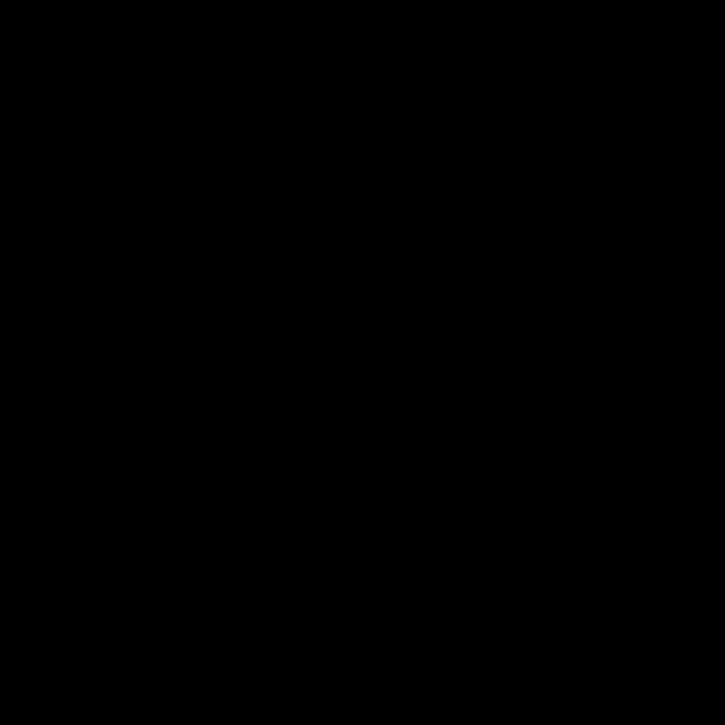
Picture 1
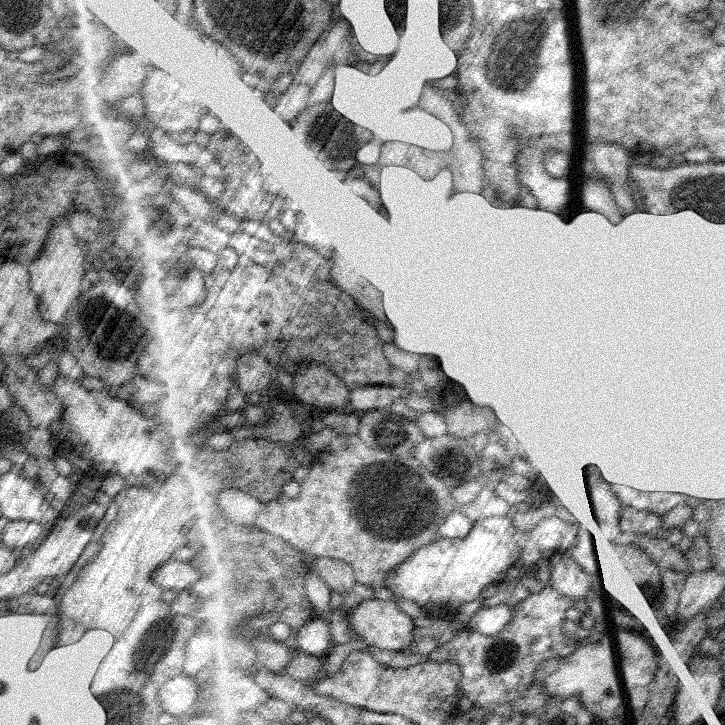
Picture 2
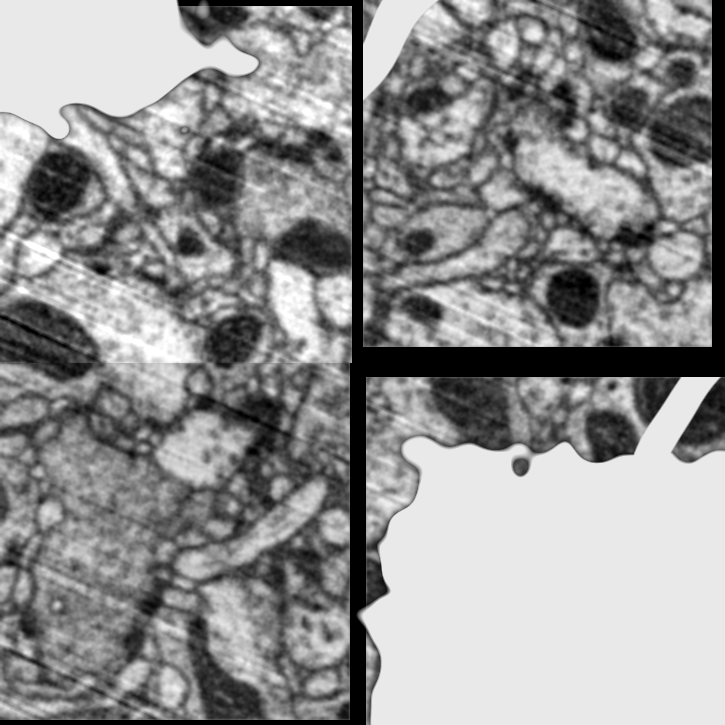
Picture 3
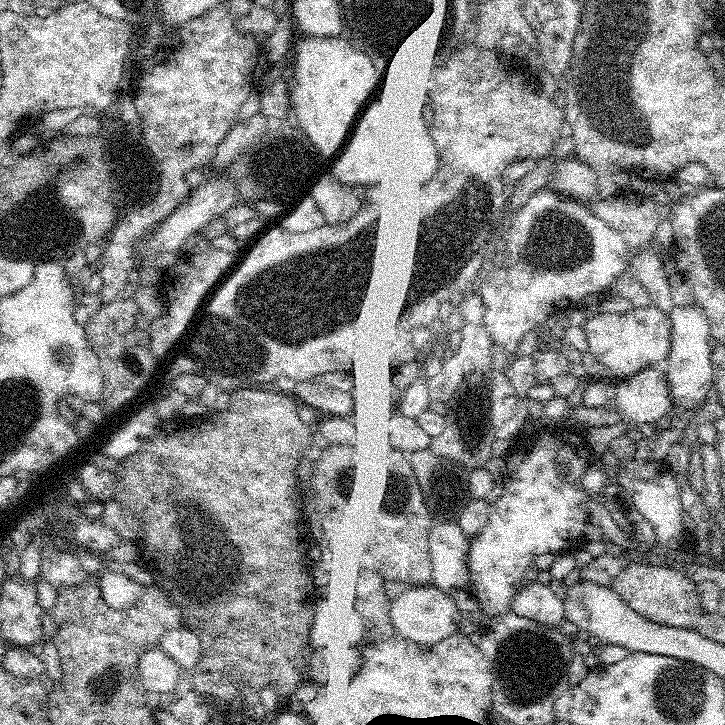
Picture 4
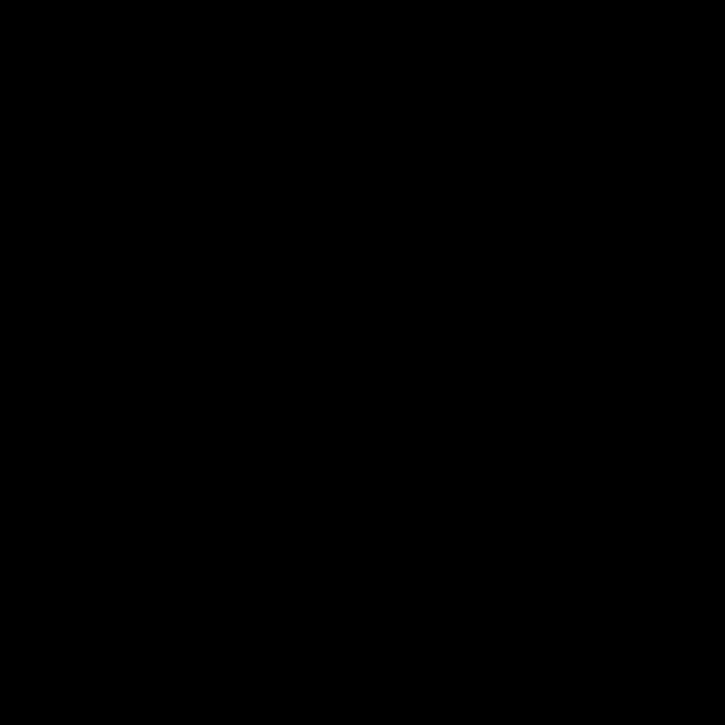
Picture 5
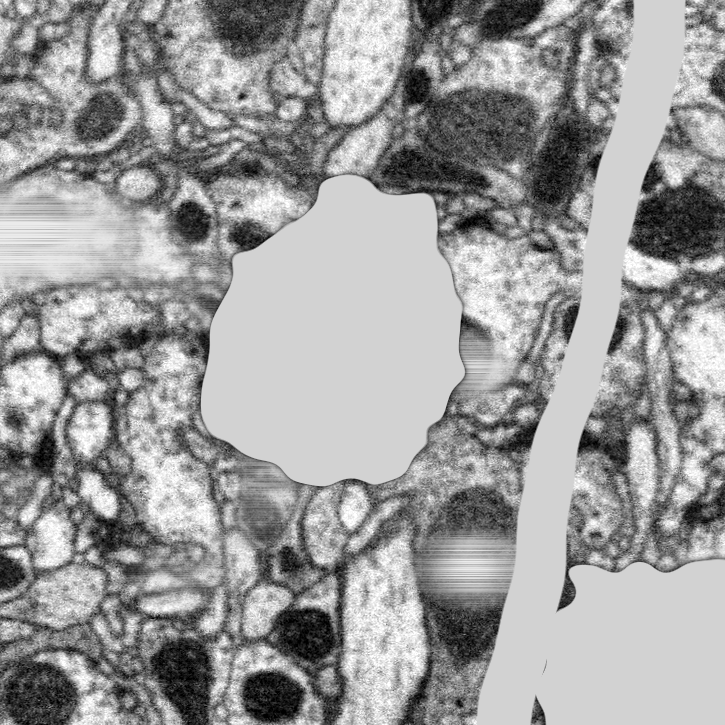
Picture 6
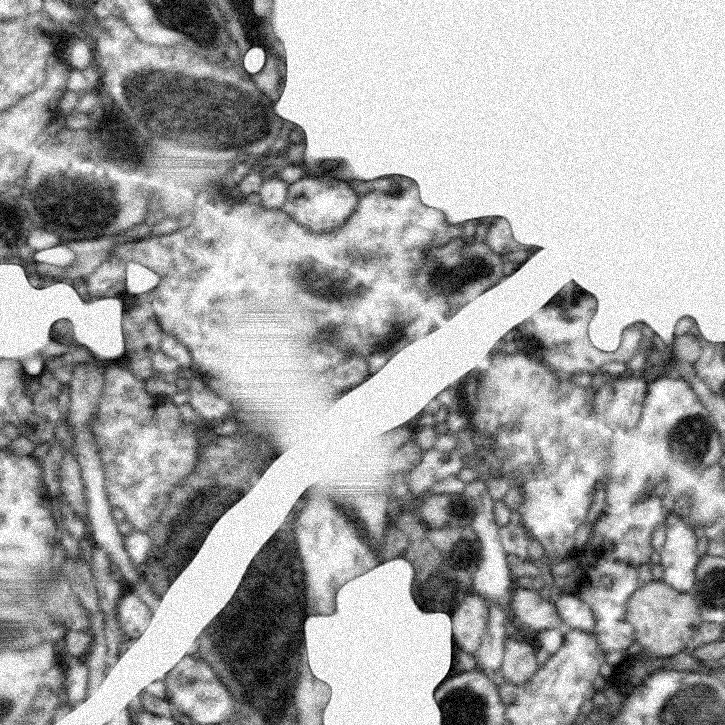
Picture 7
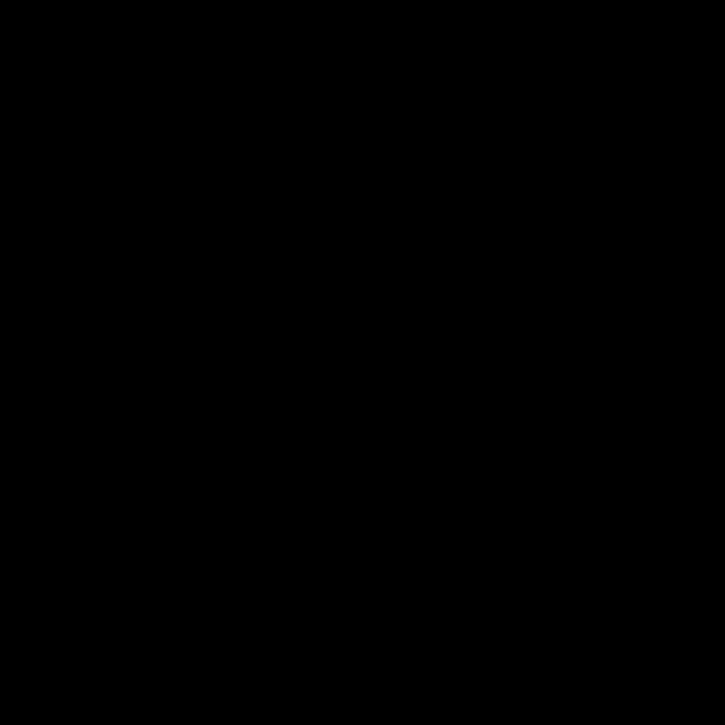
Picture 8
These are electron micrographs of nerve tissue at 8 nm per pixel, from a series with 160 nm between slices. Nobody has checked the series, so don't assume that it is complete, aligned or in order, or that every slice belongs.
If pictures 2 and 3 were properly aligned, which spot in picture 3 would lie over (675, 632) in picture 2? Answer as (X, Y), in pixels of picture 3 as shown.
(388, 276)

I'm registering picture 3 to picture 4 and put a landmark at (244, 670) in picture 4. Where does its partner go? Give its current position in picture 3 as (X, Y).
(94, 681)

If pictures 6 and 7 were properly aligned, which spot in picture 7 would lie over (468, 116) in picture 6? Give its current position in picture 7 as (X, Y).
(208, 103)

